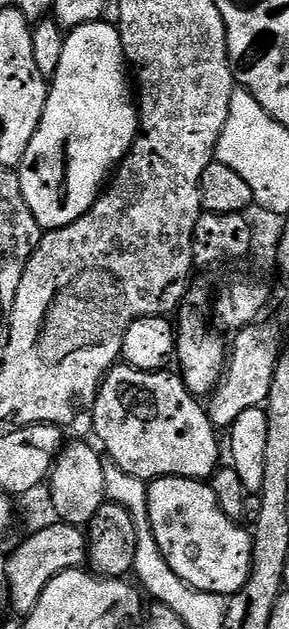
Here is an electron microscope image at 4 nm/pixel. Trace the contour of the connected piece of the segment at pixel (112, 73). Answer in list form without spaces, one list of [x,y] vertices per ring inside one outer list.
[[[101,19],[94,23],[86,23],[82,27],[73,29],[65,36],[64,46],[62,47],[62,63],[58,63],[58,71],[50,78],[46,107],[42,111],[42,119],[38,123],[38,131],[34,131],[34,139],[30,139],[30,147],[26,147],[26,155],[18,167],[20,190],[26,199],[26,203],[30,207],[30,211],[34,215],[34,219],[40,224],[41,230],[61,229],[70,223],[74,223],[82,215],[86,215],[86,211],[90,211],[90,207],[95,203],[96,198],[100,196],[102,190],[105,188],[110,174],[130,151],[130,147],[136,138],[136,132],[140,130],[138,105],[134,100],[133,90],[130,88],[130,73],[126,68],[124,48],[122,47],[120,35],[121,30],[117,28],[117,26],[108,25]]]

